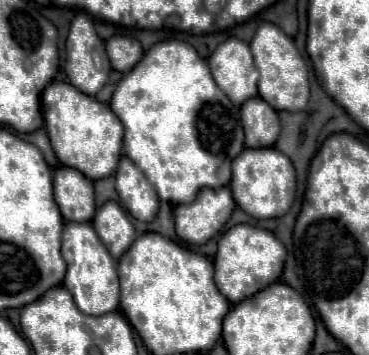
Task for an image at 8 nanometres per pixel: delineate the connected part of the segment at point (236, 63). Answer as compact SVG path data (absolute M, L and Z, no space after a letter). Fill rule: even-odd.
M229 38L217 46L209 58L211 74L227 98L241 106L251 96L257 96L259 72L253 66L249 44L239 38Z

